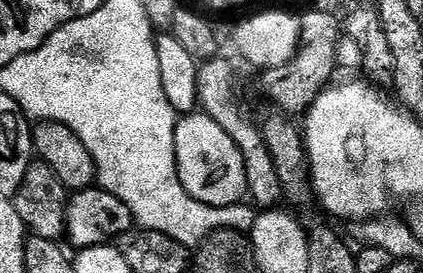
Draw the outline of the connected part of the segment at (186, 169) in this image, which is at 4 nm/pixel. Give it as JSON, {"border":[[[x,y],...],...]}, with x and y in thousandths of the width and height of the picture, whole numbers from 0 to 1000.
{"border":[[[463,407],[421,432],[414,462],[414,564],[418,626],[437,700],[456,729],[487,751],[522,758],[560,751],[577,733],[584,700],[579,597],[560,524],[504,451],[489,414]]]}

